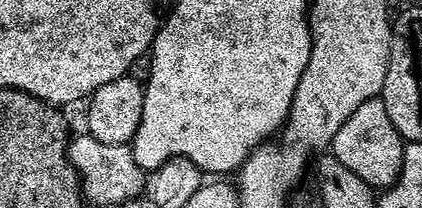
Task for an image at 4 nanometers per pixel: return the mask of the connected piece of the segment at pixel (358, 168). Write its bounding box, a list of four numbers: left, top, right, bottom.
[331,98,406,188]

